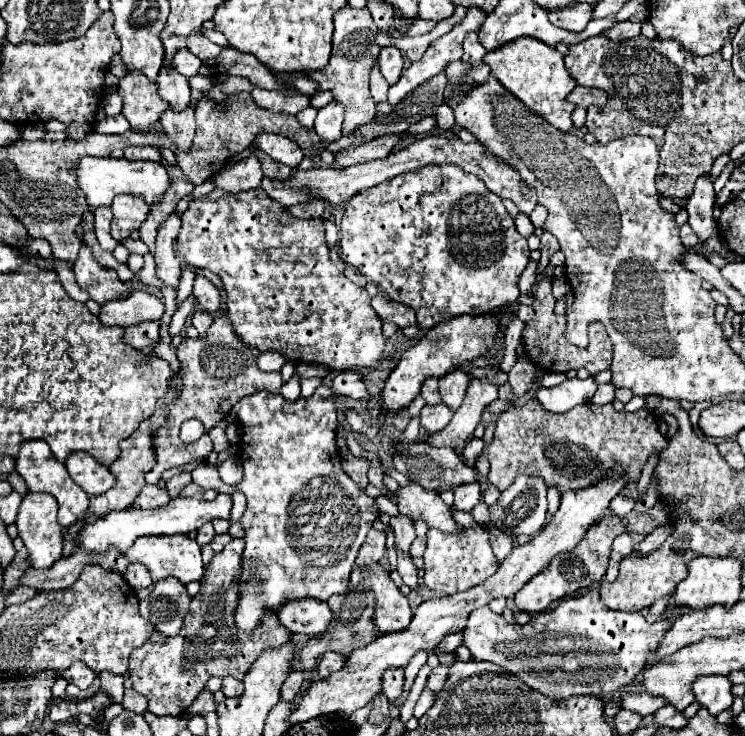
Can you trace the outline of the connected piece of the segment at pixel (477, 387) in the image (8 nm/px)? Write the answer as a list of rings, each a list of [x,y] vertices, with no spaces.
[[[471,380],[467,388],[467,396],[461,408],[453,414],[453,420],[449,422],[449,426],[443,428],[441,432],[431,434],[425,442],[435,448],[465,446],[467,438],[473,434],[473,430],[481,420],[481,412],[493,400],[497,400],[497,386],[489,384],[487,380]]]

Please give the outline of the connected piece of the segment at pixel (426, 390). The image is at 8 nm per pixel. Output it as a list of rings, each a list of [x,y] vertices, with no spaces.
[[[427,378],[423,388],[421,388],[421,396],[425,398],[427,404],[435,406],[435,404],[441,404],[441,396],[439,396],[439,386],[437,386],[437,380],[435,378]]]

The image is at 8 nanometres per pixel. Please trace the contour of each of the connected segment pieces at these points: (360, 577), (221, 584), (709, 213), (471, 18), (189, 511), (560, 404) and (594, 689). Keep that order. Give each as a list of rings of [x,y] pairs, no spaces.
[[[355,568],[351,572],[353,586],[365,586],[375,594],[373,624],[381,634],[391,634],[407,628],[411,622],[411,608],[403,592],[393,584],[387,570]]]
[[[231,540],[223,548],[223,552],[217,552],[205,566],[201,590],[197,596],[193,596],[187,618],[183,620],[183,630],[175,638],[153,632],[153,636],[141,648],[131,652],[129,678],[133,682],[133,688],[137,688],[137,692],[147,698],[149,712],[157,716],[183,714],[197,698],[197,694],[205,688],[209,676],[233,676],[237,680],[243,680],[251,664],[267,648],[279,648],[291,640],[291,634],[287,632],[287,628],[283,628],[283,624],[279,624],[279,618],[275,614],[265,616],[263,624],[251,634],[243,634],[235,628],[233,614],[239,594],[235,580],[239,576],[243,546],[243,540]]]
[[[711,174],[699,176],[695,190],[685,204],[685,210],[689,214],[689,224],[699,236],[699,244],[693,248],[695,252],[701,252],[701,242],[705,242],[709,236],[717,232],[717,222],[713,220],[713,206],[715,206],[713,178]]]
[[[471,6],[465,20],[461,24],[457,24],[449,34],[441,36],[439,40],[435,40],[425,56],[419,62],[413,62],[399,78],[397,84],[391,86],[389,90],[389,104],[395,106],[399,104],[399,100],[403,100],[403,96],[407,96],[409,92],[413,92],[419,84],[427,82],[429,78],[433,78],[435,74],[439,74],[451,60],[459,60],[463,54],[463,40],[467,36],[467,32],[471,30],[479,30],[483,20],[485,20],[485,12],[481,8]]]
[[[219,494],[211,502],[201,502],[201,500],[191,500],[191,498],[173,498],[171,504],[157,508],[157,510],[121,510],[121,512],[109,512],[107,516],[99,518],[97,522],[89,524],[79,532],[75,538],[75,550],[83,552],[95,552],[103,554],[109,552],[111,548],[117,550],[127,550],[139,536],[153,536],[153,534],[189,534],[197,530],[203,522],[209,522],[213,518],[229,518],[231,510],[231,496],[229,494]]]
[[[567,378],[563,384],[555,388],[539,388],[535,398],[549,412],[567,412],[575,406],[591,402],[595,390],[597,390],[597,384],[593,382],[593,378],[587,378],[587,380]]]
[[[593,588],[589,592],[583,592],[581,596],[561,600],[557,604],[557,614],[535,614],[533,622],[527,626],[511,626],[503,616],[491,612],[487,606],[479,608],[471,612],[469,624],[463,630],[463,646],[471,652],[473,660],[497,664],[519,676],[533,690],[553,700],[561,700],[579,694],[605,696],[631,684],[635,676],[645,668],[647,658],[655,654],[659,640],[669,628],[671,624],[665,620],[649,622],[639,612],[619,612],[607,608],[599,596],[599,590]]]

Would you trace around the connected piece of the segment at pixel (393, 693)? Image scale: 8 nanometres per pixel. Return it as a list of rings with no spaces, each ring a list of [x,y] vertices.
[[[387,670],[383,674],[383,694],[389,700],[395,700],[403,694],[403,670]]]

